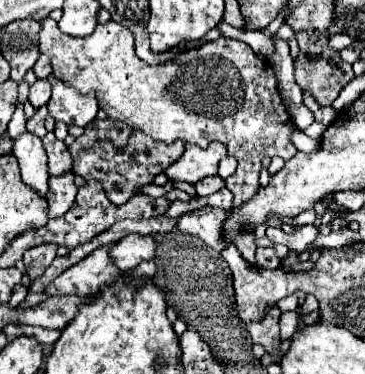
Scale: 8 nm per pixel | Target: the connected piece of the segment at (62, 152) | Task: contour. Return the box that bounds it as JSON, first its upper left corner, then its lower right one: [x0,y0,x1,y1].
[43,132,71,176]

